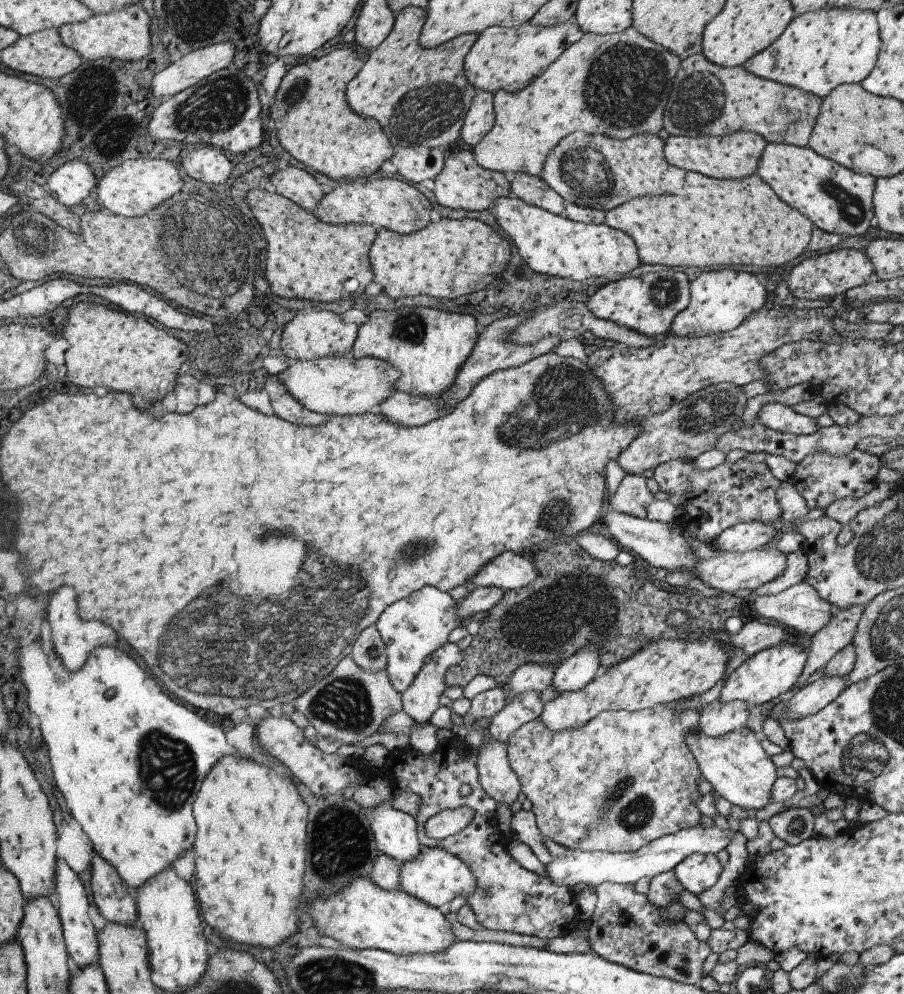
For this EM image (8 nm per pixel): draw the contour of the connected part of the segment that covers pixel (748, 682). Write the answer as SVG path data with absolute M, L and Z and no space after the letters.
M802 641L783 642L775 646L760 650L758 653L747 657L743 664L734 670L726 672L726 680L720 690L718 699L722 703L734 700L742 700L748 705L763 704L768 700L787 692L793 688L793 684L806 663L807 654L804 651L806 645Z

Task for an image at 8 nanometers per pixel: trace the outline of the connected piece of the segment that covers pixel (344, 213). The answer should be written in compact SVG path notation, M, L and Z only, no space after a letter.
M390 175L373 176L367 182L347 182L333 191L327 192L315 214L323 222L336 225L368 224L378 230L389 229L401 234L411 234L423 230L431 222L431 202L429 198L405 180L397 180Z

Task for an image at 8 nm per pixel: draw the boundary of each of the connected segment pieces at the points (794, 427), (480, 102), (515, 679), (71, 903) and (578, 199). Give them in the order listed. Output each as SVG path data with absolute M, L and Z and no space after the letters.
M780 403L763 405L757 416L757 422L782 433L812 435L819 430L814 418L795 412L791 407Z
M483 91L474 98L461 131L461 140L473 148L485 138L496 123L496 110L493 108L494 94Z
M524 664L515 670L506 687L508 691L513 690L515 695L530 690L540 693L552 684L555 669L553 665Z
M58 856L57 864L57 888L58 911L62 917L63 928L66 936L66 945L70 951L70 958L75 967L87 968L90 964L97 963L101 958L101 945L97 940L97 930L93 926L93 920L89 916L91 900L87 894L87 888L83 886L79 873L63 857Z
M572 132L571 136L565 135L561 138L546 156L541 177L568 203L599 209L603 212L638 196L685 195L684 176L686 171L674 167L665 160L663 147L664 141L659 139L656 134L652 135L651 133L631 135L629 138L617 140L600 134L589 136L583 132Z

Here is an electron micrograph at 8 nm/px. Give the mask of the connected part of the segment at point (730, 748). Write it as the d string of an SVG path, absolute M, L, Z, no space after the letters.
M743 726L723 736L710 737L697 728L694 733L684 736L684 742L696 760L700 775L711 784L715 794L727 802L741 808L759 808L770 802L770 790L775 776L775 767L761 745L755 739L754 732Z

